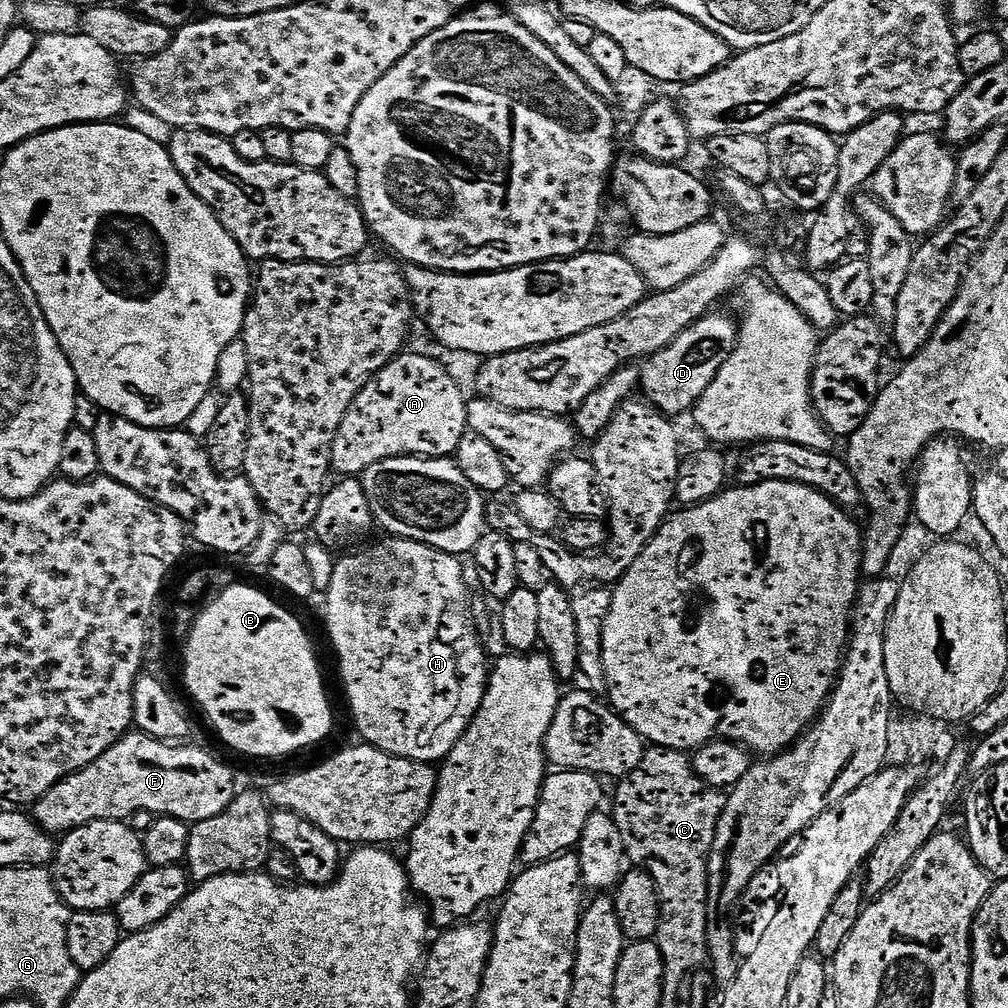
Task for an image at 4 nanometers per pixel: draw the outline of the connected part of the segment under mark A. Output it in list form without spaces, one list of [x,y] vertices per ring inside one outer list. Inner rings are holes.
[[[401,354],[397,356],[392,363],[387,364],[387,366],[361,390],[358,398],[356,398],[350,406],[350,410],[346,414],[340,434],[332,447],[332,468],[335,469],[335,471],[340,471],[341,473],[339,475],[341,477],[356,478],[361,475],[359,472],[364,472],[367,468],[369,468],[369,470],[375,469],[383,460],[389,460],[395,456],[448,458],[460,449],[460,444],[464,441],[464,437],[468,431],[468,400],[466,399],[465,391],[455,384],[454,378],[450,376],[447,370],[440,365],[438,361],[432,361],[430,358],[418,357],[411,354]]]

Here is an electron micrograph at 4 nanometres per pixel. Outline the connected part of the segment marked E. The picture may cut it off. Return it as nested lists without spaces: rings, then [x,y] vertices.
[[[764,480],[761,484],[745,484],[735,487],[729,487],[721,492],[719,496],[714,496],[712,499],[704,501],[703,504],[685,507],[680,510],[684,512],[678,513],[679,511],[677,511],[671,518],[665,519],[663,526],[656,533],[656,537],[647,544],[644,552],[637,557],[632,567],[628,569],[627,574],[615,585],[612,592],[612,609],[609,610],[608,620],[604,626],[605,672],[608,675],[610,697],[612,696],[612,700],[610,699],[611,707],[619,712],[625,722],[639,736],[643,736],[649,745],[659,746],[664,750],[695,750],[701,748],[703,744],[708,744],[710,741],[719,738],[721,740],[732,740],[735,744],[743,744],[749,753],[757,754],[756,752],[761,752],[762,755],[768,756],[767,758],[772,758],[791,748],[812,727],[814,721],[820,716],[822,709],[827,705],[832,690],[836,686],[842,661],[846,655],[845,649],[847,649],[850,639],[850,621],[854,616],[856,597],[862,587],[862,532],[860,536],[859,530],[852,525],[852,520],[848,517],[851,515],[845,509],[834,503],[826,494],[822,494],[816,488],[811,488],[805,484],[786,482],[785,480]]]

